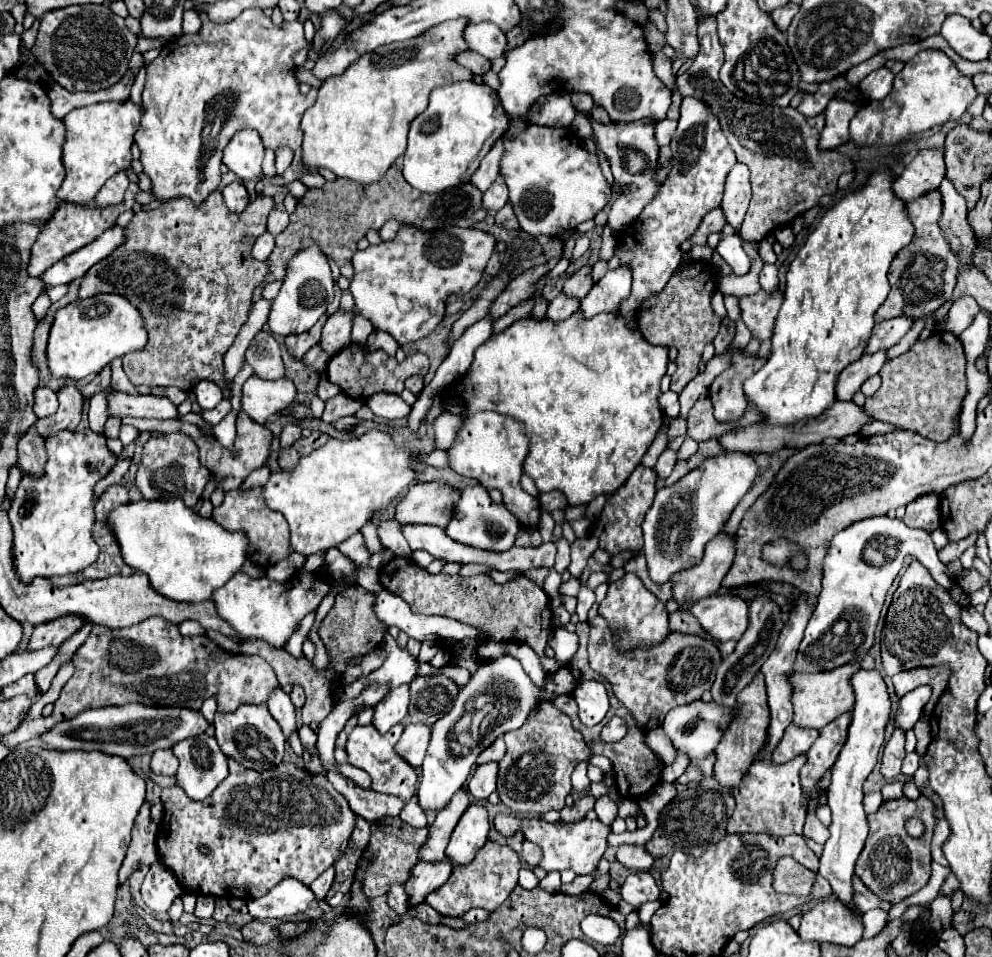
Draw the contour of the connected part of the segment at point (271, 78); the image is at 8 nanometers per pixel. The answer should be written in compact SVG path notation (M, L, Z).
M246 9L240 17L222 25L212 23L202 13L200 19L200 33L182 35L174 41L168 41L176 45L162 47L160 55L146 65L146 85L142 93L144 117L134 141L140 147L142 171L152 179L152 193L156 201L188 197L194 201L194 205L200 205L212 191L218 189L222 179L222 149L242 127L256 127L264 147L276 149L280 145L288 145L296 151L302 145L302 115L314 105L317 98L317 89L311 89L305 95L300 93L294 75L292 55L310 47L310 43L304 39L304 29L302 33L288 31L286 21L284 29L276 27L260 9Z

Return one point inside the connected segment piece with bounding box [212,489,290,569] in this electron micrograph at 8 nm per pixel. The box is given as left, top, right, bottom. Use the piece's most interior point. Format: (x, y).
(245, 511)

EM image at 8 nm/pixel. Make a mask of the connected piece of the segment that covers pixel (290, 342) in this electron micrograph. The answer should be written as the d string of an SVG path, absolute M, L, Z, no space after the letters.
M326 315L320 317L320 321L318 321L310 331L300 333L300 335L294 335L294 337L286 337L286 339L284 339L284 345L286 345L288 353L290 353L294 359L302 359L302 355L304 355L310 347L314 347L314 345L318 343L320 331L322 331L324 323L326 323Z

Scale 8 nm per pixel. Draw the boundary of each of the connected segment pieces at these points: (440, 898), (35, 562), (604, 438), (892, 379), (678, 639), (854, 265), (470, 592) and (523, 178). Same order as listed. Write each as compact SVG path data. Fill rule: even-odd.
M486 841L486 845L476 853L472 863L466 867L456 867L450 879L438 891L432 891L426 897L426 903L434 911L446 917L462 917L468 909L474 909L474 907L496 911L508 899L512 889L518 885L520 867L522 865L516 851L512 851L508 845Z
M86 429L82 433L60 431L46 441L48 463L42 479L22 477L12 507L8 511L12 525L12 559L22 583L34 577L68 575L86 569L98 557L90 529L94 525L94 485L110 473L116 457L106 447L106 437Z
M576 311L570 319L560 321L560 323L552 323L548 319L524 319L520 323L514 323L512 327L508 327L508 331L502 331L500 335L492 335L484 345L480 345L476 349L476 359L470 367L470 373L456 381L454 385L450 385L448 389L448 397L460 399L466 407L468 413L478 413L478 411L496 411L502 415L512 415L514 419L518 419L520 423L526 425L528 435L530 435L530 453L524 461L524 473L530 475L536 481L536 487L540 491L562 491L566 495L568 505L578 507L584 503L590 503L594 497L598 495L612 495L616 493L628 479L628 475L634 471L636 465L640 465L642 455L646 453L646 449L650 447L650 443L654 441L660 425L662 425L662 413L658 407L658 393L660 393L660 379L666 373L666 365L668 365L668 347L654 347L650 345L640 331L628 329L622 315L616 313L598 313L592 319L582 319L580 311Z
M936 331L924 343L916 343L908 353L886 361L880 377L882 387L864 403L868 417L914 431L936 443L958 433L954 417L966 395L966 355L958 337Z
M598 615L588 621L590 625L590 643L588 643L588 661L590 667L608 679L616 699L632 711L640 727L650 729L662 724L664 715L660 711L670 711L678 705L688 705L698 701L704 691L710 691L716 675L716 667L722 657L718 647L700 635L670 633L664 643L648 651L618 653L614 649L612 635L606 627L606 621Z
M874 169L862 189L844 195L824 213L816 229L806 237L806 243L790 263L784 301L774 325L770 359L760 371L744 381L744 393L748 401L766 413L764 423L794 425L800 419L818 417L836 401L834 385L838 373L864 355L874 327L874 313L886 301L890 291L886 279L888 267L896 253L914 237L914 225L906 213L906 203L896 197L892 181L892 169Z
M396 557L380 569L380 583L384 589L404 597L406 603L410 605L410 609L416 613L450 617L460 623L480 627L486 633L486 637L482 637L482 641L484 639L492 639L492 641L512 641L514 639L514 641L528 643L540 655L540 659L544 659L544 647L548 643L548 633L544 633L544 629L542 629L542 613L548 609L548 595L542 591L542 587L538 587L536 583L532 583L526 577L522 577L522 579L518 577L514 581L498 585L492 579L488 579L484 573L470 577L470 579L462 579L460 575L444 575L444 573L430 575L424 569L420 569L418 565L414 565L410 559Z
M528 125L504 143L500 175L508 187L520 229L528 235L556 235L566 229L576 229L582 221L594 219L610 201L612 189L600 171L596 153L588 153L570 129Z

